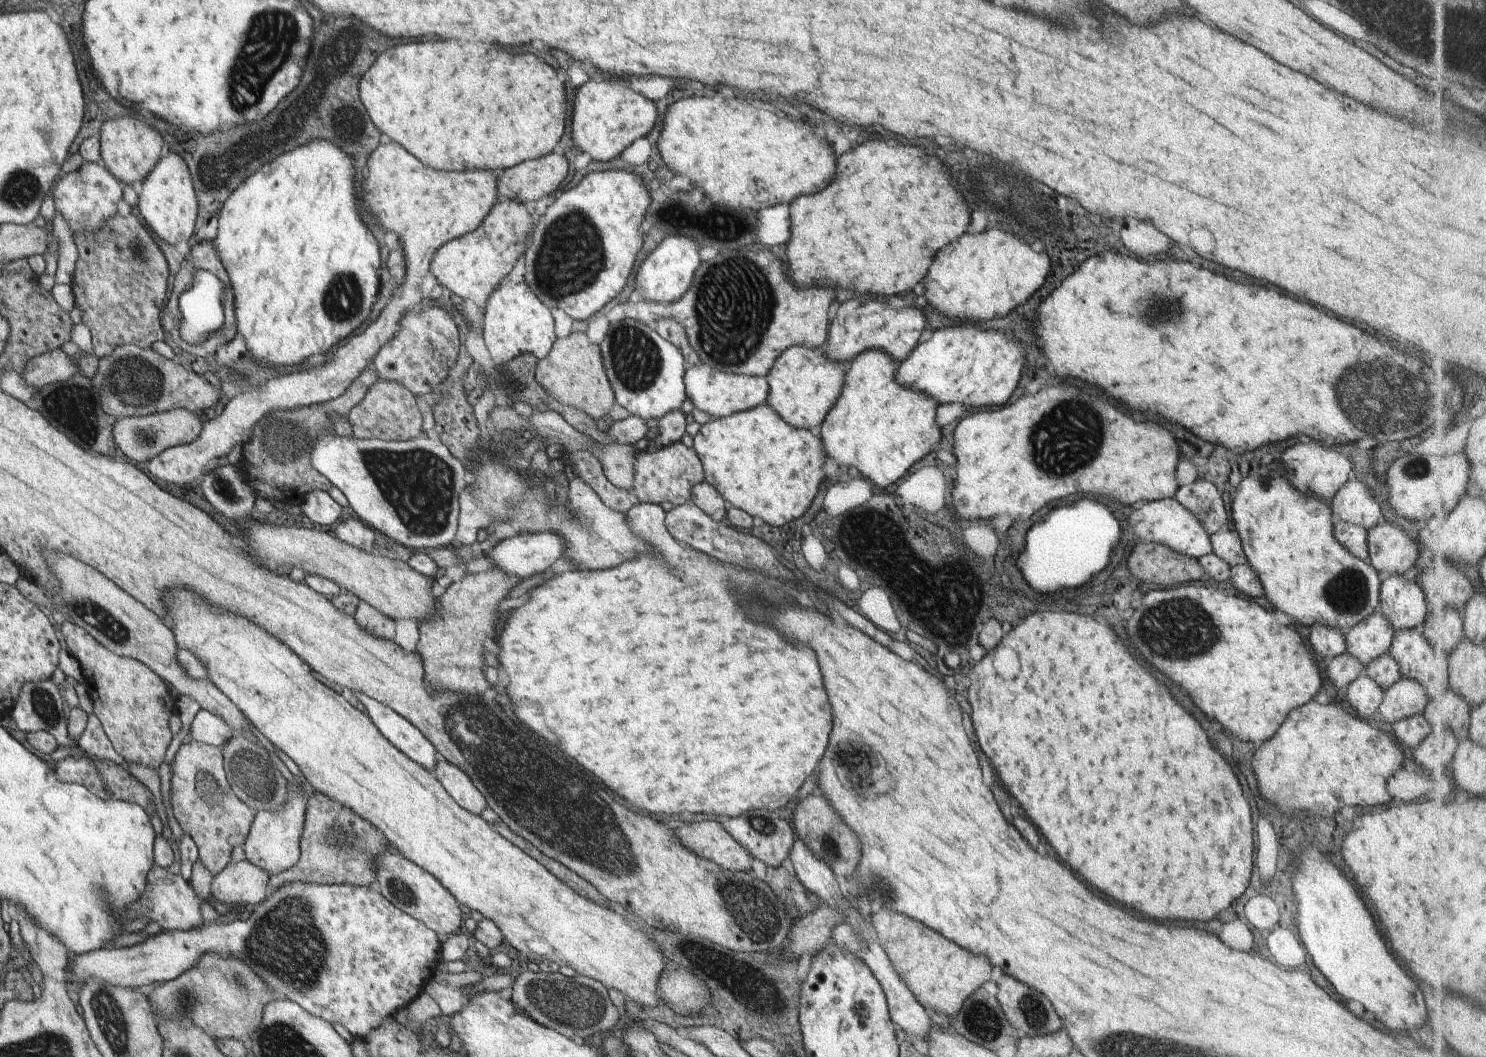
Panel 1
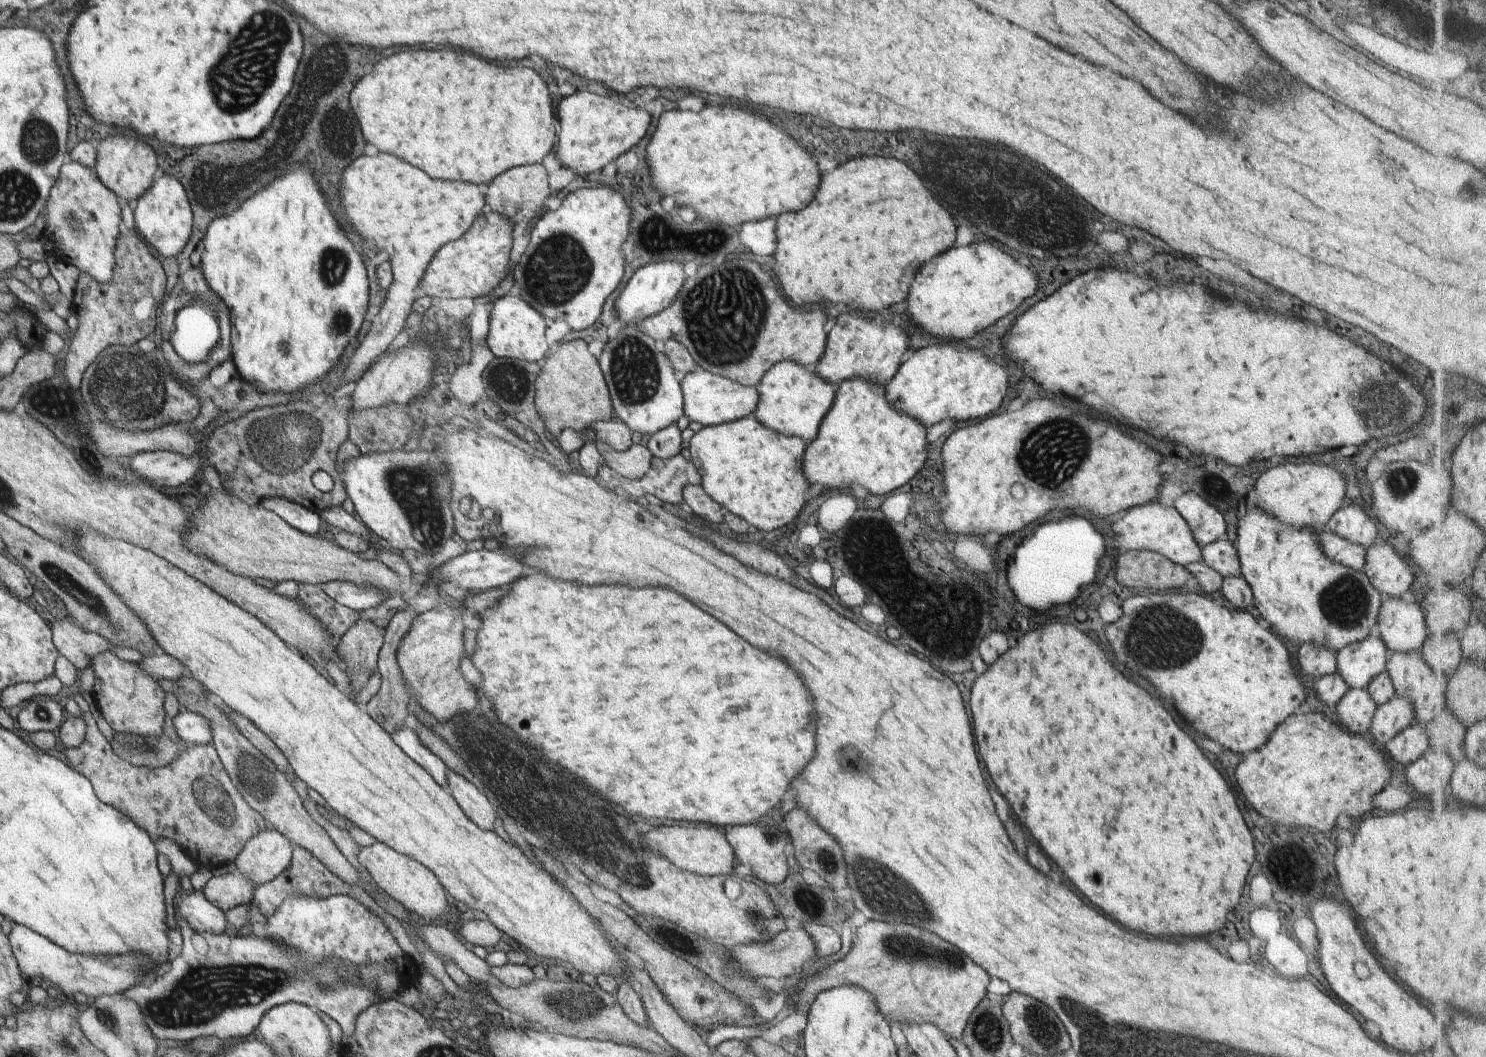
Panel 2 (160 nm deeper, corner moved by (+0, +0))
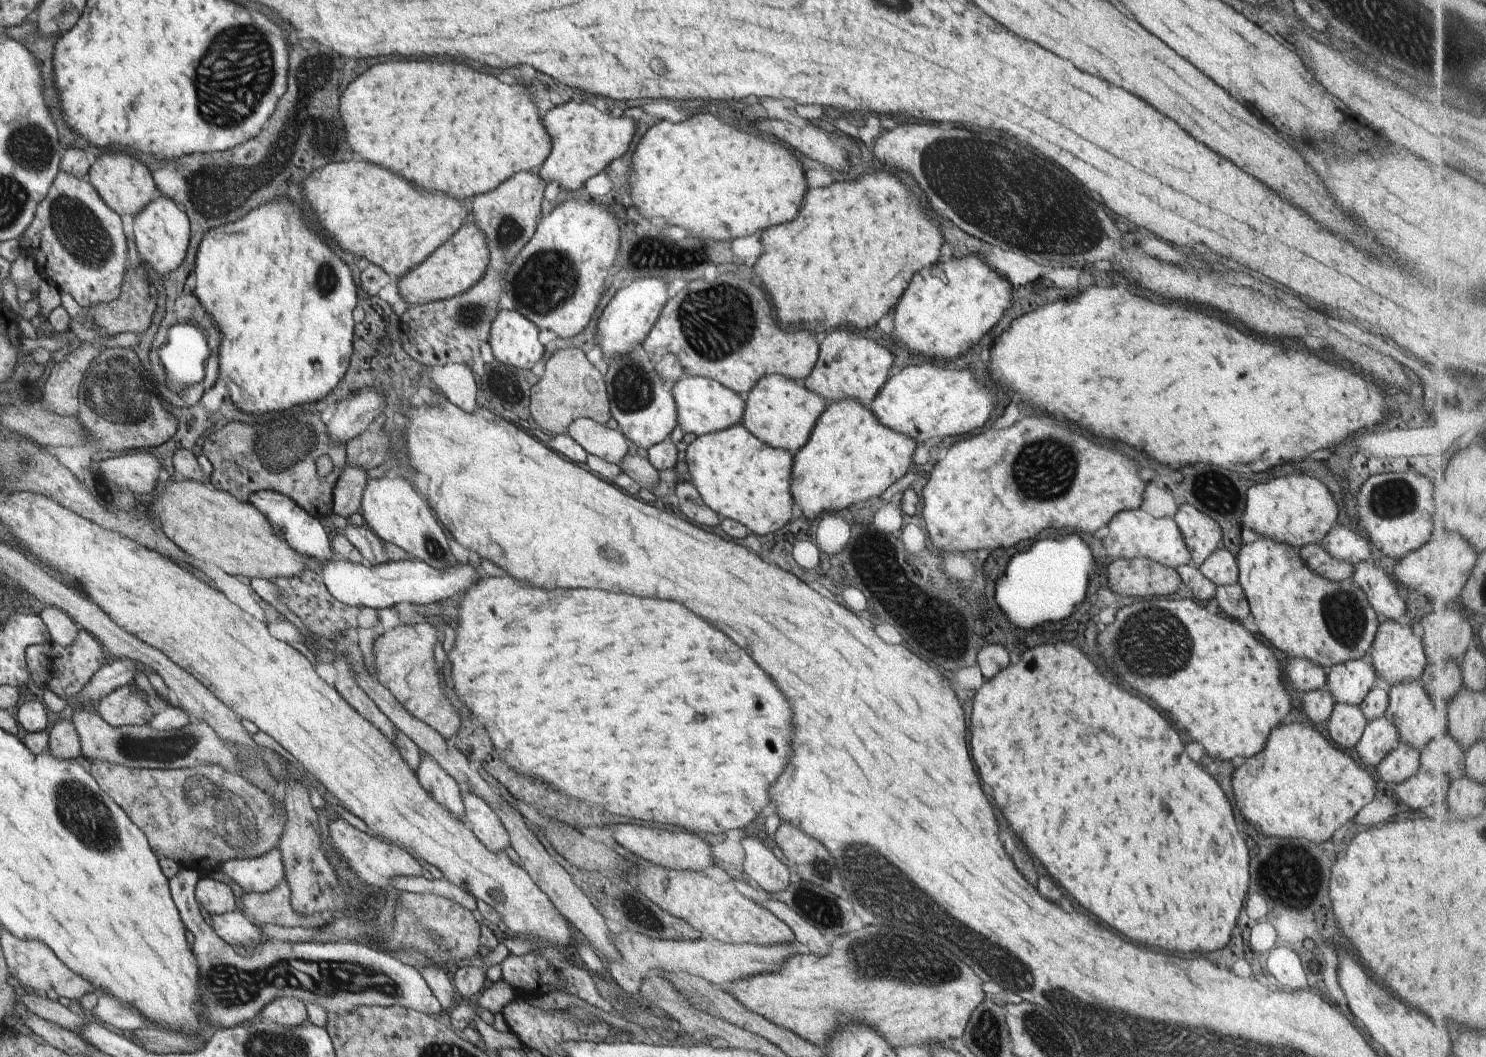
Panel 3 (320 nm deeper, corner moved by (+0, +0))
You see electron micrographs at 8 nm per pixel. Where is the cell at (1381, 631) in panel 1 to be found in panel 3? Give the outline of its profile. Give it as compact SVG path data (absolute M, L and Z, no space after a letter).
M1370 656L1330 666L1326 684L1336 704L1359 706L1366 694L1379 683Z

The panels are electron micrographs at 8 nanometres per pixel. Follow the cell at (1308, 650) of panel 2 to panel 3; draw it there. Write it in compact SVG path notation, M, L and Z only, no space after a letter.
M1292 656L1286 666L1286 678L1292 690L1304 694L1322 688L1326 684L1328 672L1320 664L1314 664L1312 660Z

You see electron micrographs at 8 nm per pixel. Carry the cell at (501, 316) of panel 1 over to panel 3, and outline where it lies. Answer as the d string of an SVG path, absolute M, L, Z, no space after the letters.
M500 310L492 322L490 346L496 360L525 370L531 370L544 352L536 324L518 310Z

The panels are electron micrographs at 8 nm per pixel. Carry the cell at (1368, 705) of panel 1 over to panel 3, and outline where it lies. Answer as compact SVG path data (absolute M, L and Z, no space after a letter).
M1336 703L1329 718L1328 732L1332 741L1342 749L1356 747L1368 723L1360 706Z

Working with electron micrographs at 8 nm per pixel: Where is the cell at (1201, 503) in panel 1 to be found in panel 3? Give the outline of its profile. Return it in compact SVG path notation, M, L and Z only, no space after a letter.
M1186 503L1177 509L1174 518L1190 550L1191 562L1194 566L1202 566L1204 560L1208 560L1208 556L1222 545L1220 525L1214 518Z

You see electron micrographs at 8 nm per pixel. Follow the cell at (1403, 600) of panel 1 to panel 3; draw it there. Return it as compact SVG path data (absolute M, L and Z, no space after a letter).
M1386 618L1382 624L1379 624L1370 656L1372 666L1378 672L1376 674L1378 681L1385 687L1396 685L1396 682L1404 682L1408 678L1420 680L1427 664L1421 632L1418 628L1410 628L1405 620L1396 621Z

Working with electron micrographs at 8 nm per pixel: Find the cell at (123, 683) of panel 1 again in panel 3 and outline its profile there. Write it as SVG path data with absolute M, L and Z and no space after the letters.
M134 682L119 685L98 700L95 711L111 726L146 726L155 716L155 708L147 703L147 697Z

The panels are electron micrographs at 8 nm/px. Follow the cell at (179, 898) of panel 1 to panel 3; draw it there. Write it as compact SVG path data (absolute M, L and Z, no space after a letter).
M239 910L225 914L210 914L212 928L226 943L242 944L246 948L256 948L267 938L251 920L246 918Z

